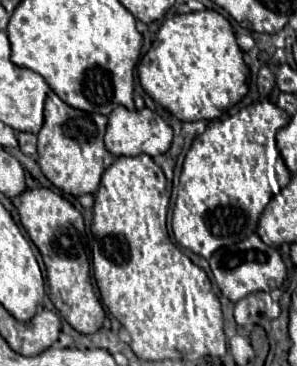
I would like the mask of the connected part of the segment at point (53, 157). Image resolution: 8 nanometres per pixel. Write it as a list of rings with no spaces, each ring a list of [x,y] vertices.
[[[53,91],[45,99],[45,123],[39,131],[37,141],[37,163],[43,175],[63,193],[81,197],[85,193],[95,193],[103,171],[115,161],[103,143],[107,127],[107,117],[99,113],[85,113],[63,103]]]

